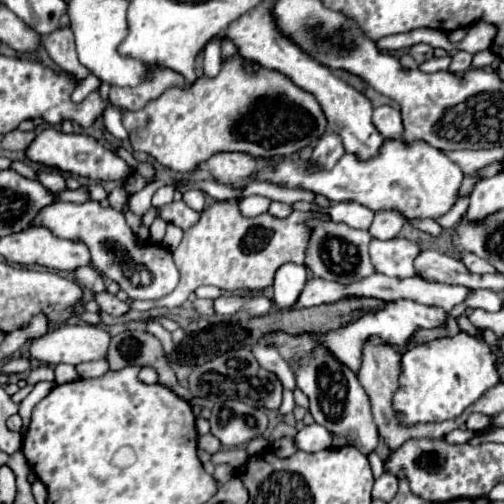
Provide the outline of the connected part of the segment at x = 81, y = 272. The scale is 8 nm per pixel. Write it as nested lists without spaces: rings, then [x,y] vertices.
[[[85,265],[85,267],[77,267],[77,271],[73,271],[75,273],[75,281],[81,285],[81,287],[85,287],[85,289],[91,289],[91,291],[105,291],[105,285],[103,285],[103,277],[101,277],[101,273],[95,269],[95,267],[91,267],[91,265]]]

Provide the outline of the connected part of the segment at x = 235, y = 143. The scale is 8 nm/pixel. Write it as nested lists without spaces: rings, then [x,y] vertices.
[[[223,59],[221,71],[215,77],[201,75],[195,83],[185,87],[169,87],[165,95],[149,101],[139,111],[121,111],[123,127],[129,131],[129,141],[135,151],[143,151],[155,157],[163,167],[189,175],[201,163],[205,163],[215,153],[247,153],[255,159],[275,159],[289,157],[305,147],[313,147],[317,139],[327,131],[327,119],[317,103],[317,99],[297,87],[289,77],[279,71],[265,69],[253,61],[253,71],[245,71],[241,59]]]

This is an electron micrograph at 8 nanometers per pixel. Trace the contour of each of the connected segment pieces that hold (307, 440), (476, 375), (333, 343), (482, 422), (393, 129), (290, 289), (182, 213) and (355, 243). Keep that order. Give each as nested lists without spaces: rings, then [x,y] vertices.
[[[313,423],[313,425],[305,425],[297,435],[295,435],[295,447],[301,449],[301,451],[307,451],[307,453],[313,453],[313,451],[321,451],[321,449],[327,449],[331,447],[331,435],[325,427]]]
[[[459,333],[451,339],[447,337],[409,347],[403,353],[401,365],[403,371],[399,377],[399,389],[393,395],[393,409],[403,425],[453,419],[461,415],[465,407],[475,403],[487,389],[499,383],[495,355],[483,341],[483,335],[473,339],[467,333]]]
[[[397,299],[397,301],[385,303],[375,313],[373,311],[363,313],[355,321],[339,327],[335,331],[327,331],[327,333],[319,335],[317,343],[321,347],[325,347],[339,363],[345,363],[345,367],[349,367],[353,373],[357,373],[361,367],[361,355],[363,355],[363,347],[367,341],[379,337],[381,343],[385,343],[385,345],[405,347],[417,329],[437,329],[437,327],[443,327],[445,323],[447,323],[447,313],[441,311],[441,307],[421,305],[411,299]]]
[[[471,413],[465,425],[467,425],[467,429],[473,429],[473,431],[477,431],[477,429],[483,429],[483,427],[487,427],[487,423],[489,423],[489,417],[487,417],[487,415],[481,415],[481,413]]]
[[[381,105],[373,111],[373,125],[383,137],[393,137],[399,139],[403,135],[403,123],[401,123],[401,113],[395,107]]]
[[[285,263],[277,269],[275,281],[273,281],[273,289],[275,289],[275,307],[277,309],[289,309],[299,293],[303,291],[307,281],[307,271],[303,265],[295,265],[295,263]]]
[[[173,201],[169,205],[159,207],[159,217],[181,229],[189,229],[191,225],[195,225],[199,221],[199,213],[189,209],[183,201]]]
[[[307,219],[305,225],[311,229],[309,237],[309,247],[305,251],[305,267],[309,267],[317,277],[323,279],[337,279],[343,283],[363,279],[375,273],[371,261],[369,261],[369,241],[371,235],[369,231],[363,229],[353,229],[345,223],[335,223],[335,221],[323,221],[323,219]]]

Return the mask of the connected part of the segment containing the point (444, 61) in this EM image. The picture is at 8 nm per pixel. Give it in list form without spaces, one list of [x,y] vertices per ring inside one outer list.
[[[451,55],[441,57],[441,59],[433,57],[433,59],[425,61],[425,63],[421,63],[421,65],[419,65],[419,69],[421,69],[421,71],[425,71],[425,73],[435,73],[435,71],[445,71],[445,69],[449,67],[449,63],[451,63]]]

